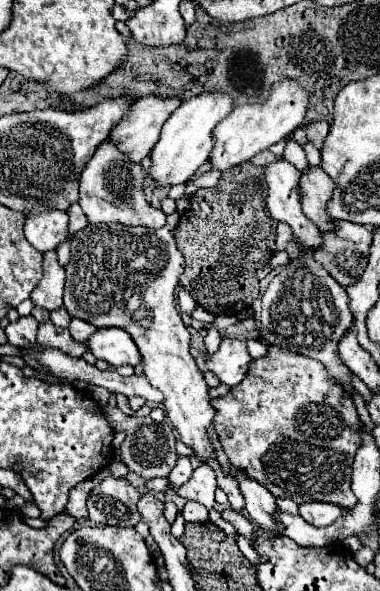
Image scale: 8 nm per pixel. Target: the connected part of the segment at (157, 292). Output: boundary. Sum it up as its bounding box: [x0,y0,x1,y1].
[65,213,215,463]

